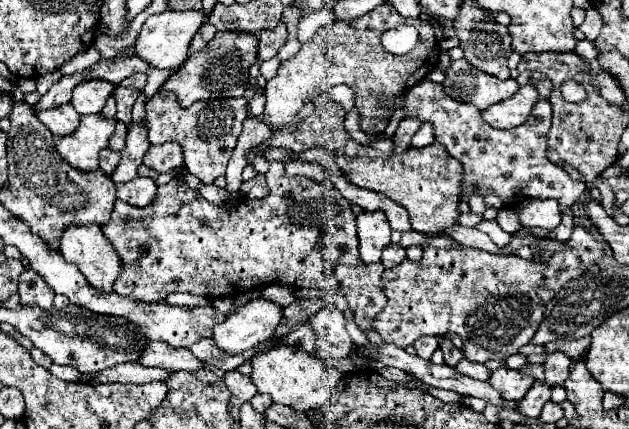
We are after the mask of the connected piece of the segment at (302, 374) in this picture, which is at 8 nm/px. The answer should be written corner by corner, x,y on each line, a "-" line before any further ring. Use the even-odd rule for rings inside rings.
278,344
268,354
254,356
252,368
254,370
250,378
256,384
258,392
270,394
274,402
292,406
294,410
310,410
310,408
324,406
342,378
342,372
336,368
330,368
322,358
308,354
302,348
292,348
286,344

